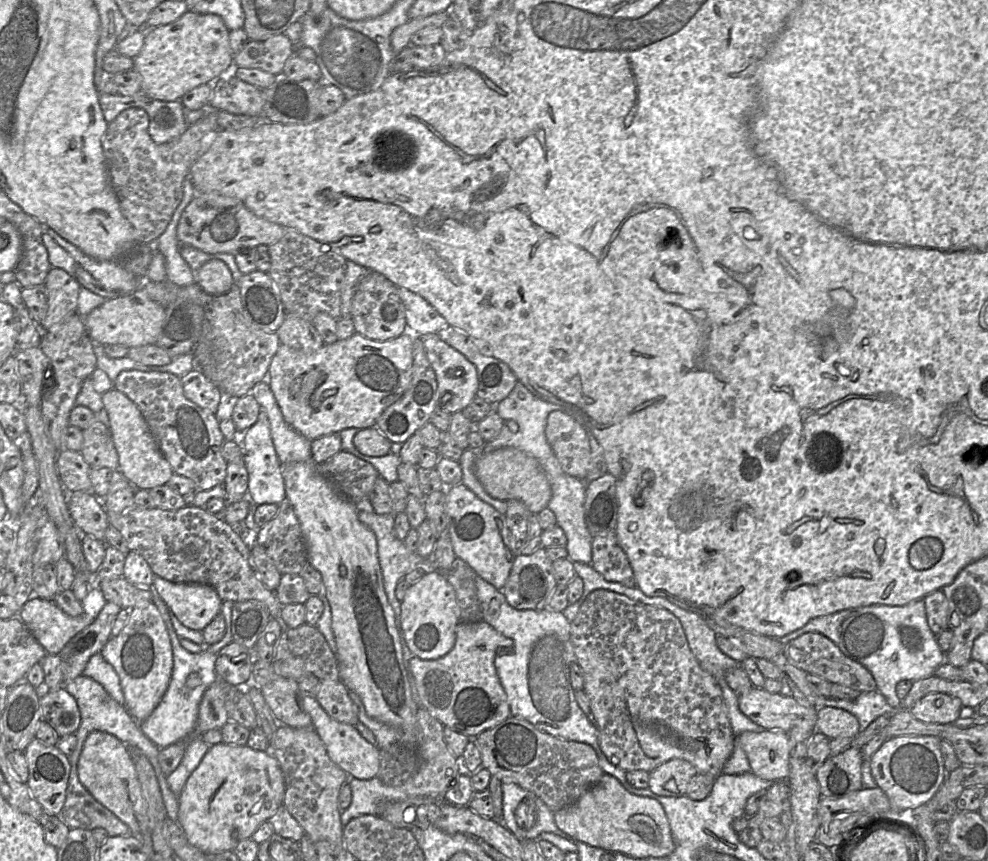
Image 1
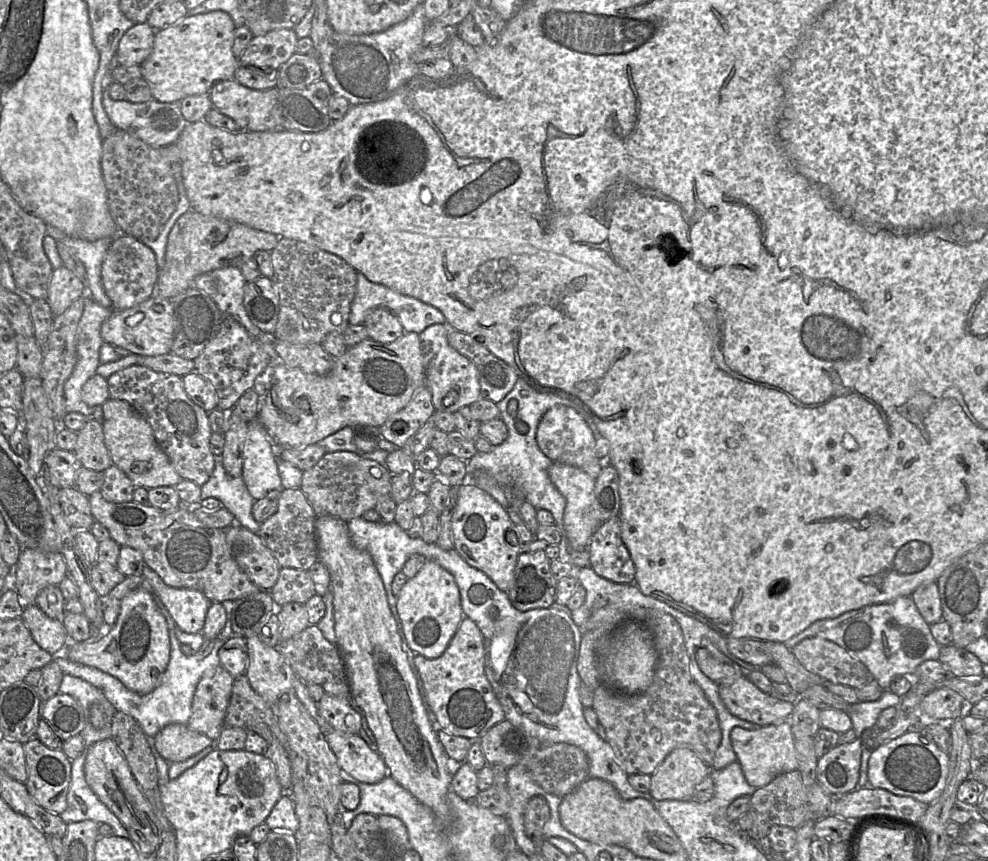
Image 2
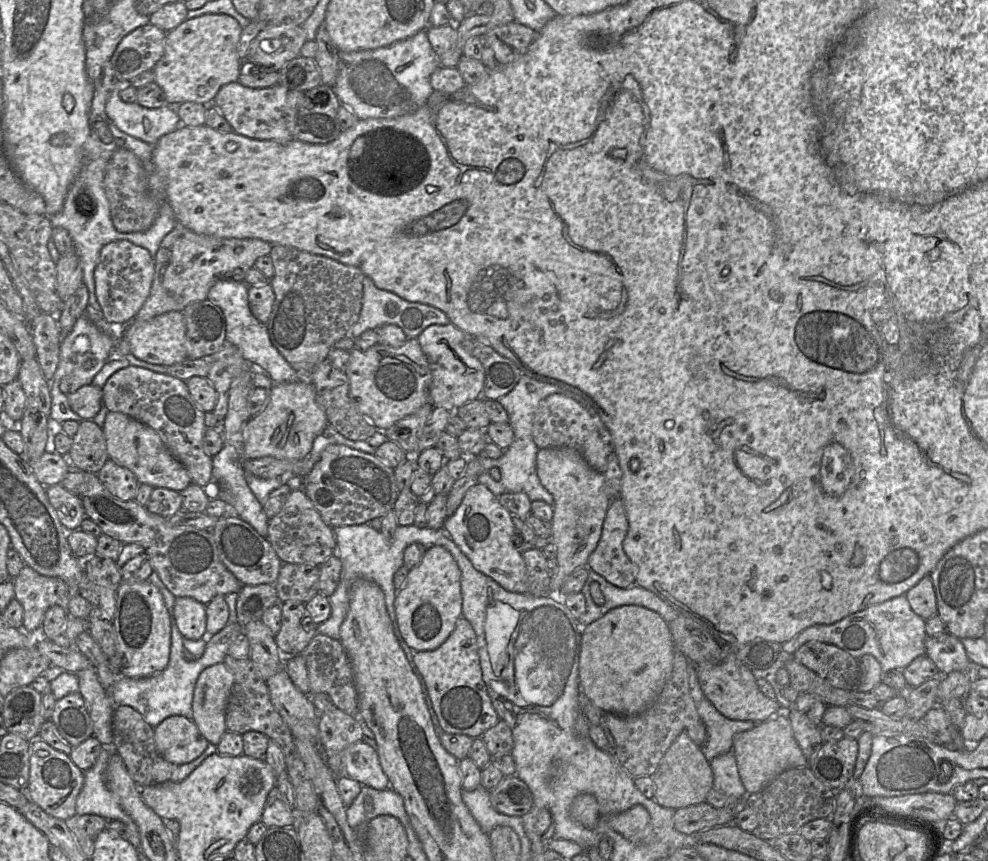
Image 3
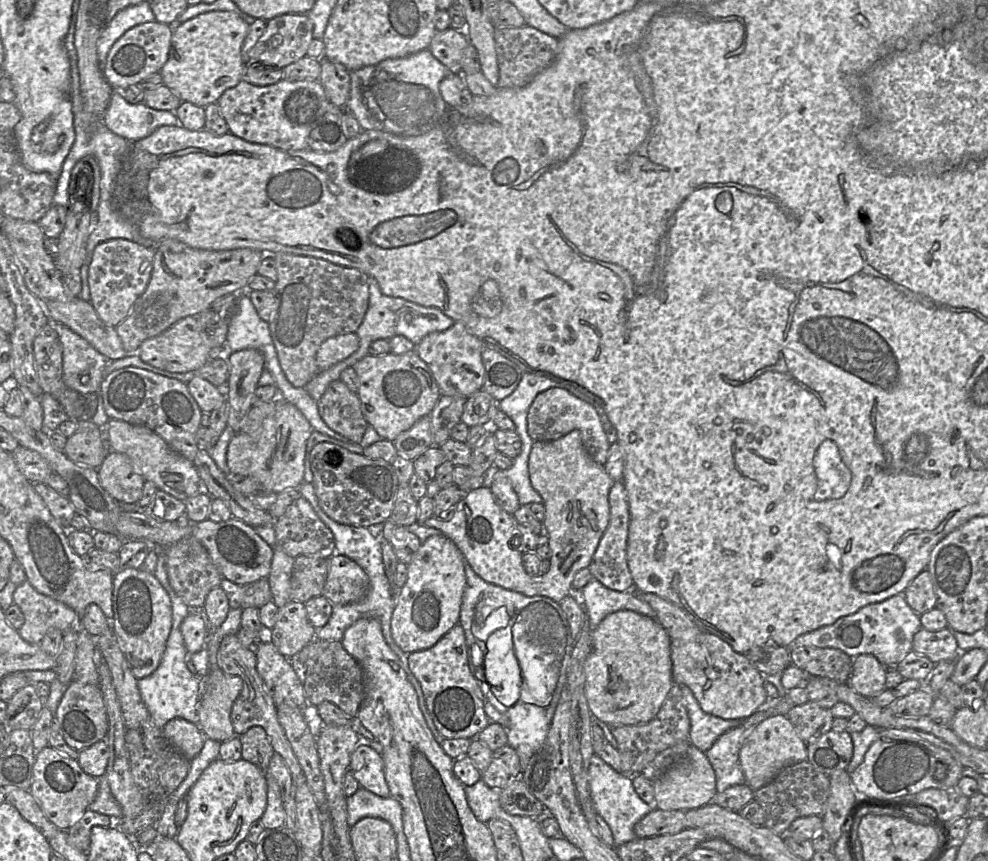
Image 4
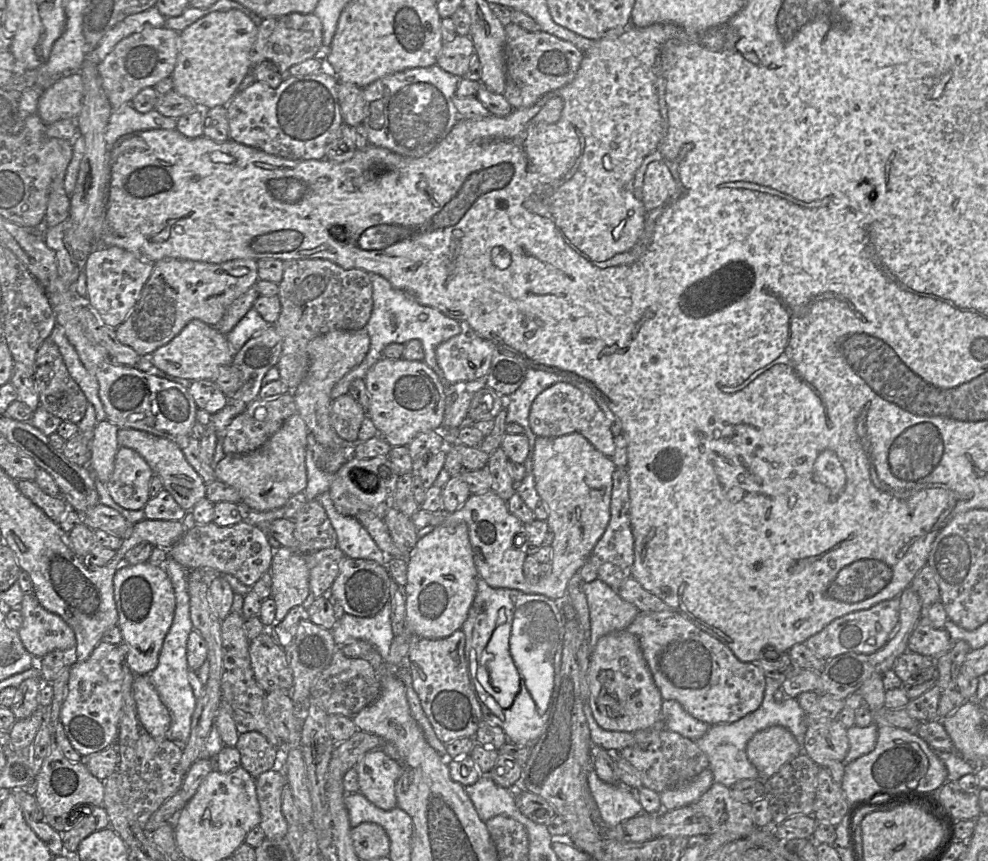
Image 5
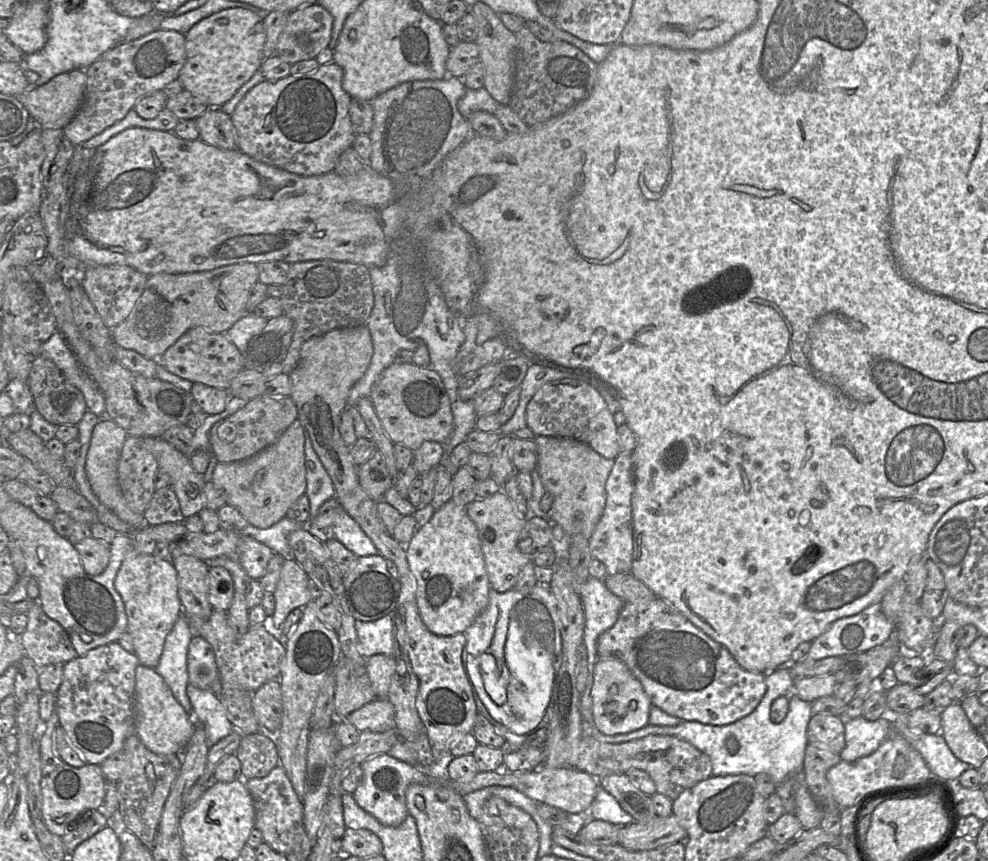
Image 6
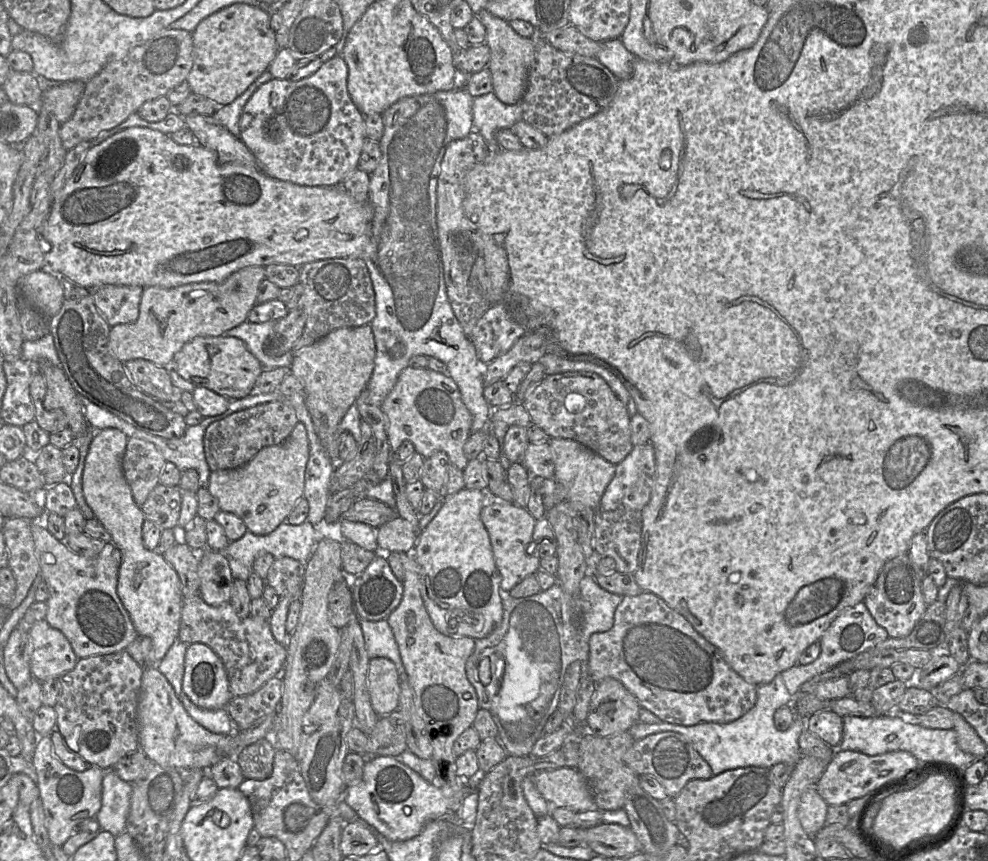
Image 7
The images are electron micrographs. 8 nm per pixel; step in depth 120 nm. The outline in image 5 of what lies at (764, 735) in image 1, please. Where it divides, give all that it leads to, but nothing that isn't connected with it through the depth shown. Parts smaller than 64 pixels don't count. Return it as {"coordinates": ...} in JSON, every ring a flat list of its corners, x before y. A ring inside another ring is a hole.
{"coordinates":[[775,725,757,732,746,747,747,757,763,781,803,752,793,734,783,726]]}

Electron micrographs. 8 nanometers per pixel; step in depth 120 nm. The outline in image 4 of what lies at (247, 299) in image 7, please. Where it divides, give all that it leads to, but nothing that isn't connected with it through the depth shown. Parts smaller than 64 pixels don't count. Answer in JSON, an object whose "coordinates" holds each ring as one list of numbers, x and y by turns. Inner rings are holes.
{"coordinates":[[175,239,160,242,155,248,153,270,146,290,132,305,127,317,116,326,124,349,128,353,138,353,146,339,161,334,178,320,201,313,222,296,249,291,249,281,258,274,265,255,271,254,250,248,202,250]]}

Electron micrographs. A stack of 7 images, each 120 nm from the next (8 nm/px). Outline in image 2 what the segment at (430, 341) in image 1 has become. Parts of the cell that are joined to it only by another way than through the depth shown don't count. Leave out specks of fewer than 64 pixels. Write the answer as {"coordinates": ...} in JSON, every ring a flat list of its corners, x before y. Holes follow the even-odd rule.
{"coordinates":[[447,323,428,326,419,335,425,369,425,384,432,394,435,411,454,413,481,398,479,373,476,366,452,348,447,341]]}

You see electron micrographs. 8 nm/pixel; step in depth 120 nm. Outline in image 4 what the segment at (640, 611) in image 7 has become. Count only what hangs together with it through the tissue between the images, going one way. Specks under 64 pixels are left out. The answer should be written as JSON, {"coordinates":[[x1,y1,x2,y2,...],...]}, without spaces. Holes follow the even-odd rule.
{"coordinates":[[700,628,694,639,670,639,672,677,675,684,691,689,701,709,722,719,747,719,768,700,764,676,745,654,738,653,722,638]]}

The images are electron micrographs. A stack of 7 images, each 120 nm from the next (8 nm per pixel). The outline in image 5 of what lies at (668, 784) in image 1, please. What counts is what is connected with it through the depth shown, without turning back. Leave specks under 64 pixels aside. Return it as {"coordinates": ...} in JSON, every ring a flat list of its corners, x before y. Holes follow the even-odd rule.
{"coordinates":[[706,768,689,782,660,793,663,810,670,811,697,802,713,785,714,777,710,768]]}

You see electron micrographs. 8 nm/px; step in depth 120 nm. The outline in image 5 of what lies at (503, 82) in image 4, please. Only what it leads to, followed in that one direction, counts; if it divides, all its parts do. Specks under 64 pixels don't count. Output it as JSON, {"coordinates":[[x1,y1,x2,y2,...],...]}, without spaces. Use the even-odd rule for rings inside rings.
{"coordinates":[[513,23,504,26,504,30,506,42,503,96,513,109,531,107,545,94,573,81,584,55,573,44,544,31,528,32]]}

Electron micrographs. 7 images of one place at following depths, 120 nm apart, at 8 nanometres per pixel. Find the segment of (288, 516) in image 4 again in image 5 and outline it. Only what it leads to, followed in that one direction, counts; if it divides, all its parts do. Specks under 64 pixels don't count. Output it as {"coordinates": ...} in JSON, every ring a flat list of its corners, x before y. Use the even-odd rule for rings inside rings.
{"coordinates":[[316,500,307,501,292,520,294,537,302,554,337,547,336,532,323,506]]}

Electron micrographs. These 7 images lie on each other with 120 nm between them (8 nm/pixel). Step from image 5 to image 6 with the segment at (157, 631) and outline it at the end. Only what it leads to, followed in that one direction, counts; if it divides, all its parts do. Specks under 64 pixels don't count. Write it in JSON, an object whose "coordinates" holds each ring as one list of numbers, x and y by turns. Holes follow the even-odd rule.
{"coordinates":[[133,546,128,550,122,565,116,575,114,586,121,596,128,619,127,632,133,638,134,654,141,665,156,668,162,655,167,635,172,630,176,620,183,613,182,603,178,593,178,575,169,559,160,559,154,555,138,552]]}

